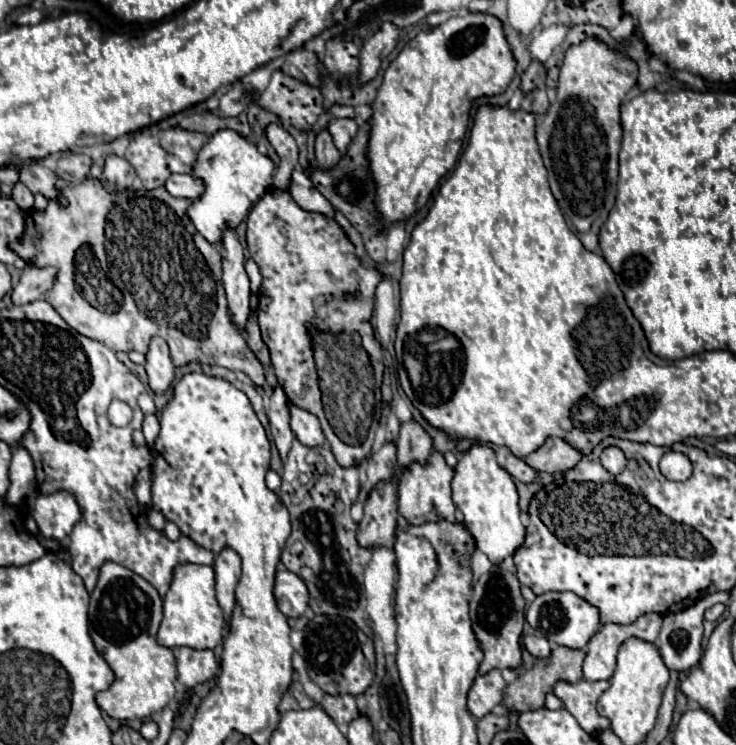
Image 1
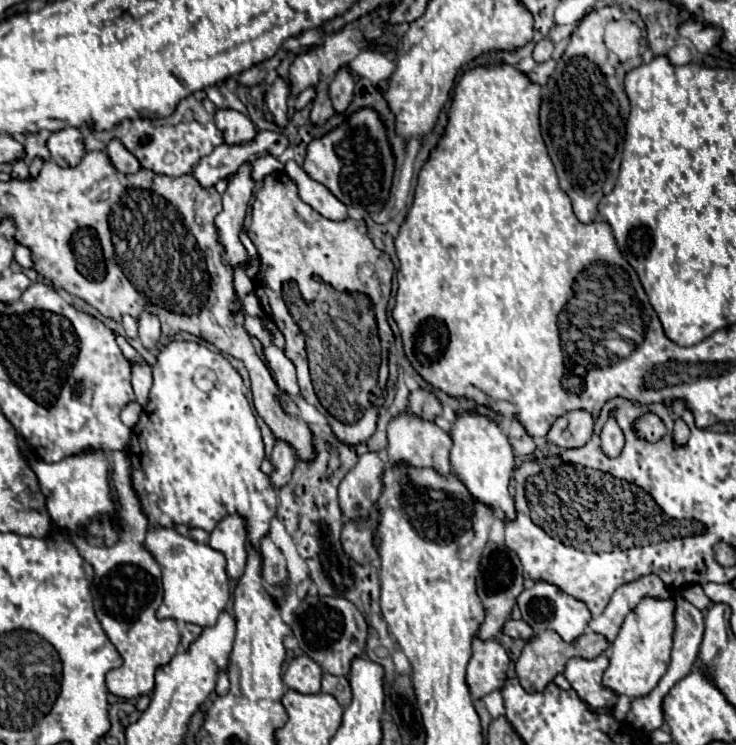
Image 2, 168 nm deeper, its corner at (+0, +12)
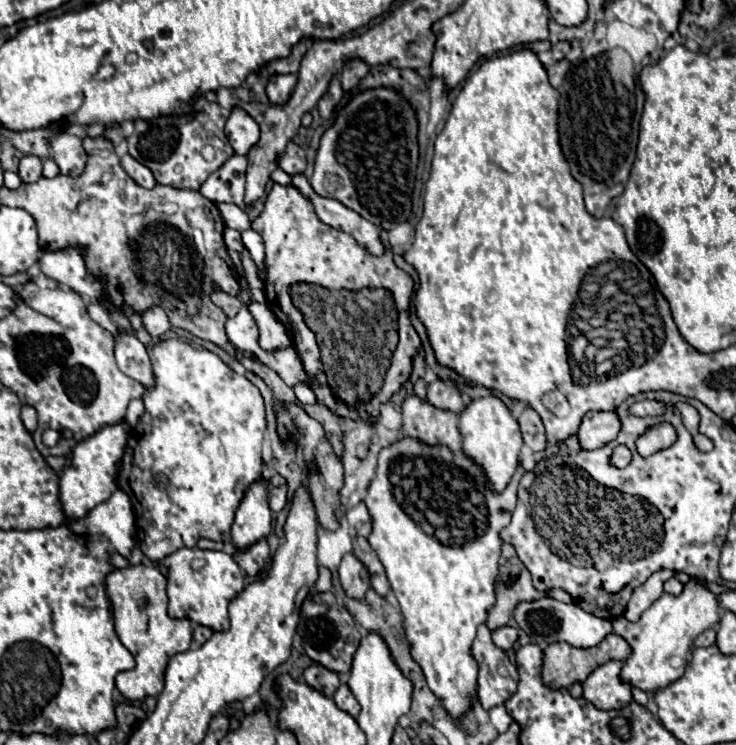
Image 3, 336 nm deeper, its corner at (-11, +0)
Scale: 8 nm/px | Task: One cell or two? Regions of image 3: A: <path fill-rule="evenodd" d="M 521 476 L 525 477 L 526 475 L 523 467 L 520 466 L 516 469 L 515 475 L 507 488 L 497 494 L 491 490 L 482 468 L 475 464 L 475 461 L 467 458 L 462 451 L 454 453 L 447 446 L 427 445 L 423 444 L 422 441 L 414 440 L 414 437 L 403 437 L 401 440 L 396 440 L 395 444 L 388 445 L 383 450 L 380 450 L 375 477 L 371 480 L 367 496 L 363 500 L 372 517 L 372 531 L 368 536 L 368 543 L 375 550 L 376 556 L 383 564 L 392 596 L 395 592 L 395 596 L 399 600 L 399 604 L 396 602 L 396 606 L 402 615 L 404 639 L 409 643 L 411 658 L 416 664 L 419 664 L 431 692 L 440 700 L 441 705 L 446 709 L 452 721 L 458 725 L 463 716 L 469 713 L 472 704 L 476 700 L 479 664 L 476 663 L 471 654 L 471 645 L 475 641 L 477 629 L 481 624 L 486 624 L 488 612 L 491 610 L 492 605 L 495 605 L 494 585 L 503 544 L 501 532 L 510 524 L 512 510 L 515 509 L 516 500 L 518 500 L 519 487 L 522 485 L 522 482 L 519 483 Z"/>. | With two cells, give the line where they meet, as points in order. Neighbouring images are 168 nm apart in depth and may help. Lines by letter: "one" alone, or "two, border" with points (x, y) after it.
A: one

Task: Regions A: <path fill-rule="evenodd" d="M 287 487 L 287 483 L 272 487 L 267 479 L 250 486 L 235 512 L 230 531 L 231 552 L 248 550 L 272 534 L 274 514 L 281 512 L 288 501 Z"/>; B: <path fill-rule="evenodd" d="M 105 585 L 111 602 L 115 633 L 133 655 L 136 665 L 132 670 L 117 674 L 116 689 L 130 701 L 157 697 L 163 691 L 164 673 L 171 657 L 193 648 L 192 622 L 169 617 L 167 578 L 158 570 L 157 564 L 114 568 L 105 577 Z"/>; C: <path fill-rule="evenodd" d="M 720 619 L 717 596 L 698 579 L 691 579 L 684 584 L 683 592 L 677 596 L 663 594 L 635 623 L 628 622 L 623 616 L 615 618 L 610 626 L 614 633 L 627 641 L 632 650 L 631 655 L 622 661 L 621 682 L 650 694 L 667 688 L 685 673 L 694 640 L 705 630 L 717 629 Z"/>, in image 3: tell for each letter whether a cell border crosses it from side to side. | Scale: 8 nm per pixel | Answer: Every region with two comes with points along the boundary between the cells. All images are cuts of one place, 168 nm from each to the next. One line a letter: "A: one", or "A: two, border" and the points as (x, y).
A: two, border (270, 486), (267, 491), (267, 502), (273, 515)
B: one
C: one

